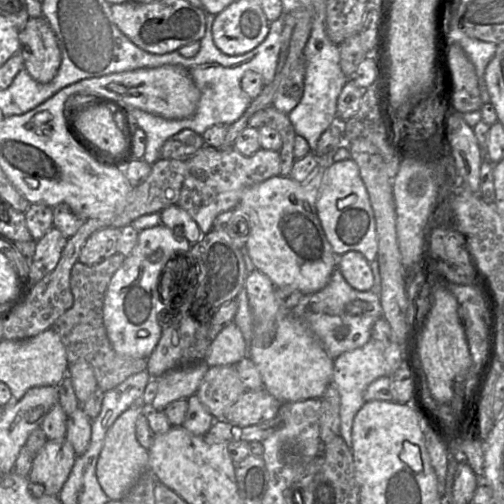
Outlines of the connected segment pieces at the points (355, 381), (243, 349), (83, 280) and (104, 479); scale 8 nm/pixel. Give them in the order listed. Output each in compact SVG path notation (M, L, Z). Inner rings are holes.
M374 338L360 348L342 353L334 360L332 383L336 385L340 394L340 435L350 449L353 420L365 403L364 392L370 383L385 375L387 376L385 348L380 341Z
M234 321L225 326L212 340L204 358L209 366L236 365L247 356L247 344Z
M116 253L95 265L85 265L77 261L70 275L73 305L51 327L60 336L65 346L69 364L76 362L90 364L97 385L104 392L115 388L129 376L147 369L148 359L120 355L113 349L103 322L103 302L107 287L125 258L123 254Z
M142 396L141 400L137 401L134 405L132 405L129 409L124 411L116 419L116 421L113 423L113 425L109 428L109 430L106 433L104 445L101 450L96 467L96 474L101 488L110 500L122 500L124 496L127 495L127 493L137 483L142 474L149 470L149 452L138 442L136 437L137 418L142 413L147 412L148 409L149 408L147 408L143 403Z

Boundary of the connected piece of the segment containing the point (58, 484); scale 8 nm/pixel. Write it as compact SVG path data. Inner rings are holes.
M66 437L47 440L36 454L28 474L31 483L44 487L44 493L58 496L76 460L76 453Z

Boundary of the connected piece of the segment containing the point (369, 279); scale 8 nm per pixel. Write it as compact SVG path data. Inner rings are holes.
M349 251L337 259L337 268L346 282L357 291L370 291L373 283L373 273L370 263L356 251Z

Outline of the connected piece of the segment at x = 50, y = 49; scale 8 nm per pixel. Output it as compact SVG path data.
M43 16L30 17L19 33L24 68L40 83L50 82L61 64L56 35Z

